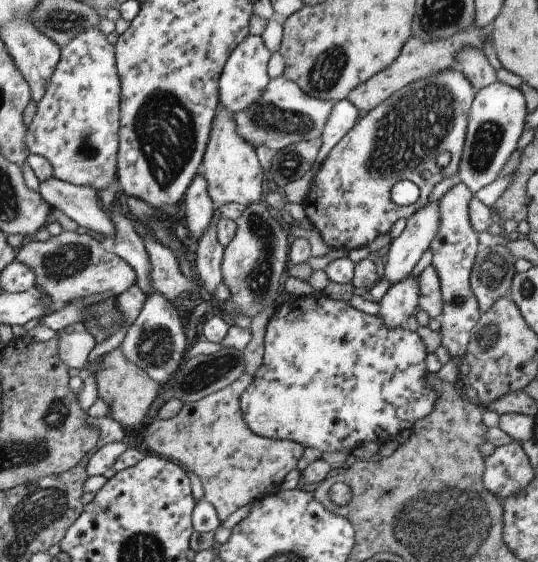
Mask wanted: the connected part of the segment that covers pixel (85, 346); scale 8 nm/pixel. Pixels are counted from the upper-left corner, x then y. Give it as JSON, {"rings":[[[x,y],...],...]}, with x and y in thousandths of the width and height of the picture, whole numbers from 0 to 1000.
{"rings":[[[143,584],[110,587],[100,596],[110,603],[110,617],[106,617],[110,639],[126,655],[139,653],[139,657],[154,660],[164,648],[162,632],[177,617],[177,603],[165,593]]]}

